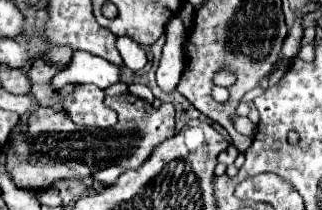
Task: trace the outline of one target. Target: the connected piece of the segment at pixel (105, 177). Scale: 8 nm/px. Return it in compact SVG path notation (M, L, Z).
M111 165L111 167L107 167L107 169L101 169L99 173L93 173L91 177L93 177L95 181L103 183L103 185L113 185L113 183L115 183L115 179L117 179L119 175L121 175L119 165Z

